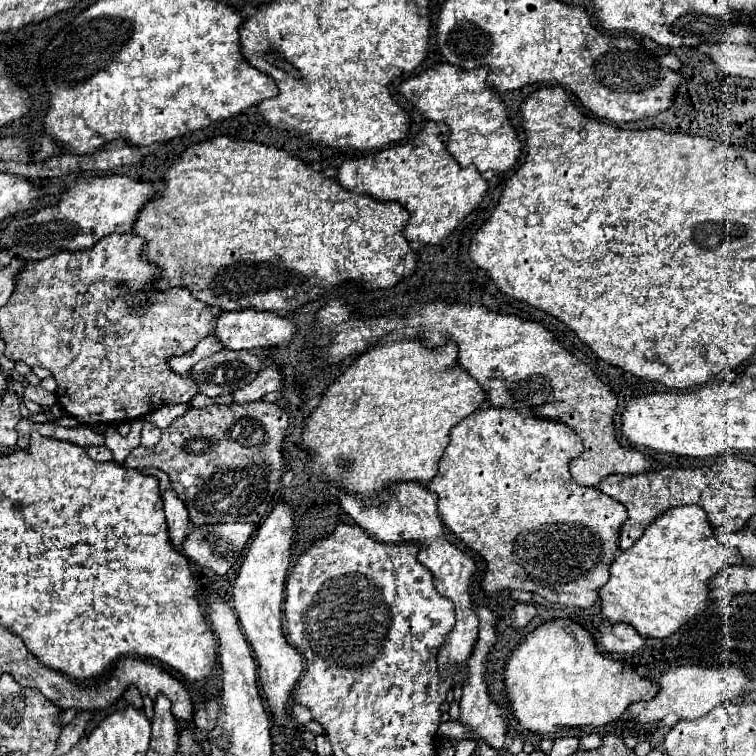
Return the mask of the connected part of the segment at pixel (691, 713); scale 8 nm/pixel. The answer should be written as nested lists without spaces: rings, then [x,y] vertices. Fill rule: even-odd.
[[[678,666],[662,672],[654,680],[658,684],[658,694],[650,702],[634,702],[628,706],[628,714],[634,716],[636,722],[648,724],[658,722],[666,714],[674,712],[678,718],[694,720],[708,714],[714,706],[722,702],[734,702],[736,696],[744,694],[746,690],[746,676],[736,666],[720,666],[720,668],[700,668],[700,666]]]

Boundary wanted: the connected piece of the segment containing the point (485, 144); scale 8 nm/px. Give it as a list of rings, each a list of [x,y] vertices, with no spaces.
[[[436,64],[434,68],[400,82],[398,96],[402,96],[426,120],[444,122],[448,126],[446,152],[462,168],[474,166],[478,172],[506,172],[516,164],[522,144],[508,120],[508,110],[500,100],[500,94],[484,88],[486,76],[486,66],[458,70],[450,64]]]

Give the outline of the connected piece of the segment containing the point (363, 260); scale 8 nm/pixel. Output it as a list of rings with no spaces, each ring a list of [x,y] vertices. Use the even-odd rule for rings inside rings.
[[[218,136],[210,138],[198,144],[188,146],[166,170],[162,178],[162,188],[158,190],[158,196],[154,200],[148,200],[142,210],[136,216],[136,222],[132,226],[132,234],[140,236],[146,240],[146,248],[142,250],[142,256],[150,260],[152,264],[158,266],[160,276],[154,280],[152,288],[154,290],[166,290],[172,286],[186,288],[190,290],[192,296],[198,296],[200,302],[208,304],[210,308],[220,308],[220,310],[270,310],[270,312],[290,312],[304,302],[316,300],[318,296],[326,294],[330,288],[342,284],[342,282],[362,282],[366,288],[390,288],[394,286],[402,276],[410,276],[416,268],[416,254],[410,250],[402,228],[408,222],[408,212],[396,204],[396,202],[378,202],[372,200],[366,194],[356,194],[350,190],[344,190],[336,180],[326,178],[312,168],[308,168],[302,160],[290,156],[284,150],[278,148],[268,148],[258,142],[250,140],[238,140],[230,136]]]

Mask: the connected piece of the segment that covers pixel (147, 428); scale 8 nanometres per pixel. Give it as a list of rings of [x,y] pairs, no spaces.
[[[144,422],[142,432],[140,432],[140,446],[150,448],[150,446],[154,446],[158,440],[160,440],[160,428],[156,428],[156,426],[150,424],[150,422]]]

